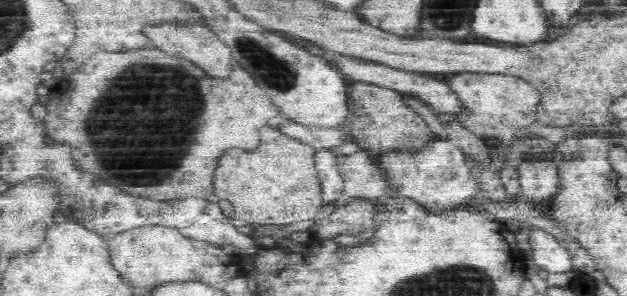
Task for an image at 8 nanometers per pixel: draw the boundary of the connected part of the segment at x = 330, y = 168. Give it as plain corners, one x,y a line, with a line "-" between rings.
319,151
316,155
315,161
317,161
318,178
322,189
321,207
335,203
335,201
344,200
343,178
341,178
335,161
337,153
334,151

